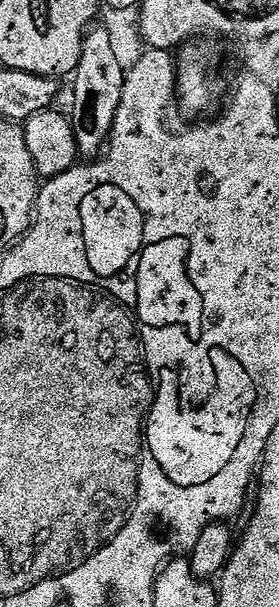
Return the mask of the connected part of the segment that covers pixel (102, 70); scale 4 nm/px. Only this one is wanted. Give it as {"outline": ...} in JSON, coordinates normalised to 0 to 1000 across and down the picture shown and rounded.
{"outline":[[[373,43],[323,46],[305,58],[283,104],[254,127],[262,133],[262,180],[247,183],[258,213],[269,222],[280,257],[305,265],[351,260],[387,237],[409,209],[412,183],[437,163],[437,143],[448,135],[448,115],[427,107],[391,54]]]}

